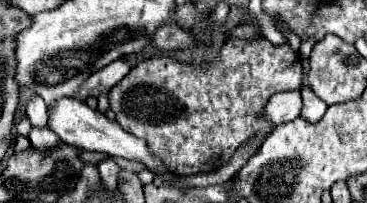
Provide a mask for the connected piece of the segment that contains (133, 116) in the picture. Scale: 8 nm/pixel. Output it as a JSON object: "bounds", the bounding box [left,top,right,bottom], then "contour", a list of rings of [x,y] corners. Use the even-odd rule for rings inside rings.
{"bounds":[110,37,302,175],"contour":[[[264,37],[254,39],[254,43],[226,39],[216,59],[198,67],[180,63],[172,57],[152,57],[138,63],[118,85],[110,89],[110,109],[128,133],[146,141],[150,151],[162,159],[168,171],[178,175],[200,175],[226,165],[238,147],[254,139],[258,133],[268,135],[274,129],[274,125],[262,117],[268,99],[278,91],[292,91],[300,85],[302,65],[290,45],[272,45]]]}

